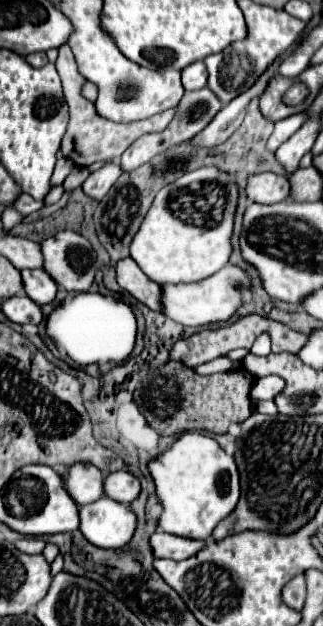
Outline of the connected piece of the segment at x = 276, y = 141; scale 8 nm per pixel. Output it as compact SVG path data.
M293 114L291 118L283 118L283 120L275 122L275 130L273 130L271 138L267 140L267 150L275 152L287 138L291 138L291 134L295 134L295 130L299 130L303 120L305 120L303 114Z

